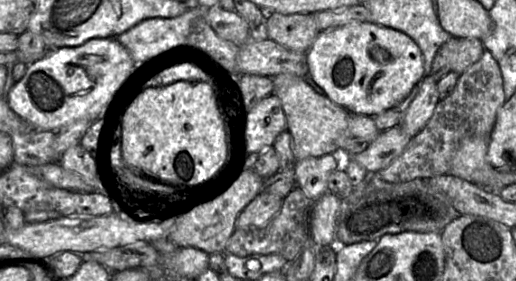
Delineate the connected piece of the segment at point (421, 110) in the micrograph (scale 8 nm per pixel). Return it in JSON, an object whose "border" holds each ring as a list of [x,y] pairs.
{"border":[[[431,74],[418,84],[418,92],[405,112],[399,126],[412,138],[416,136],[431,118],[439,102],[437,82]]]}

